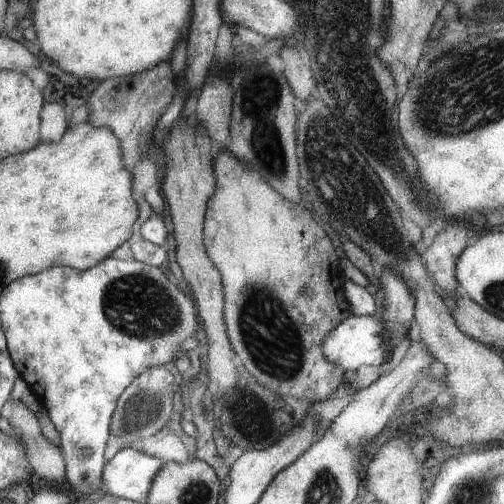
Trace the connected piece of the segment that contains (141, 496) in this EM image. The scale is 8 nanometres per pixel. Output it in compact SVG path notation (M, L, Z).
M142 448L120 449L106 464L104 494L146 502L164 464L160 458L148 455Z

